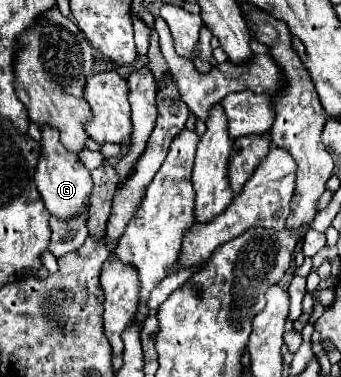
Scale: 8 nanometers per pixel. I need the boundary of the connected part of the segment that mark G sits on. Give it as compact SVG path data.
M40 126L42 130L42 140L40 140L40 156L38 156L38 164L36 164L36 174L34 174L34 182L38 186L38 192L48 208L50 214L58 216L58 218L70 218L74 214L80 214L84 210L84 204L90 198L92 192L92 178L90 172L86 170L86 166L80 162L78 154L66 150L60 142L60 134L56 128L52 126Z

